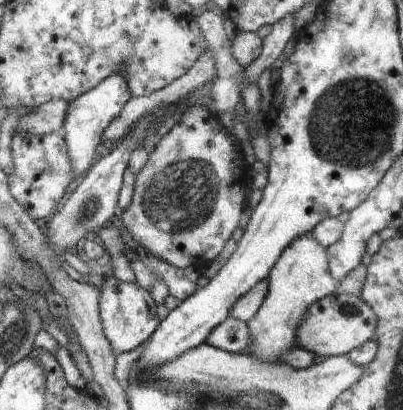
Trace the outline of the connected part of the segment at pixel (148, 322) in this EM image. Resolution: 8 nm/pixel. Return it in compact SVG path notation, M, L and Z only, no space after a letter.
M107 276L103 278L100 289L102 320L107 340L117 355L137 348L161 326L157 304L151 298L148 289L144 289L142 285L137 282L123 282L115 276Z

